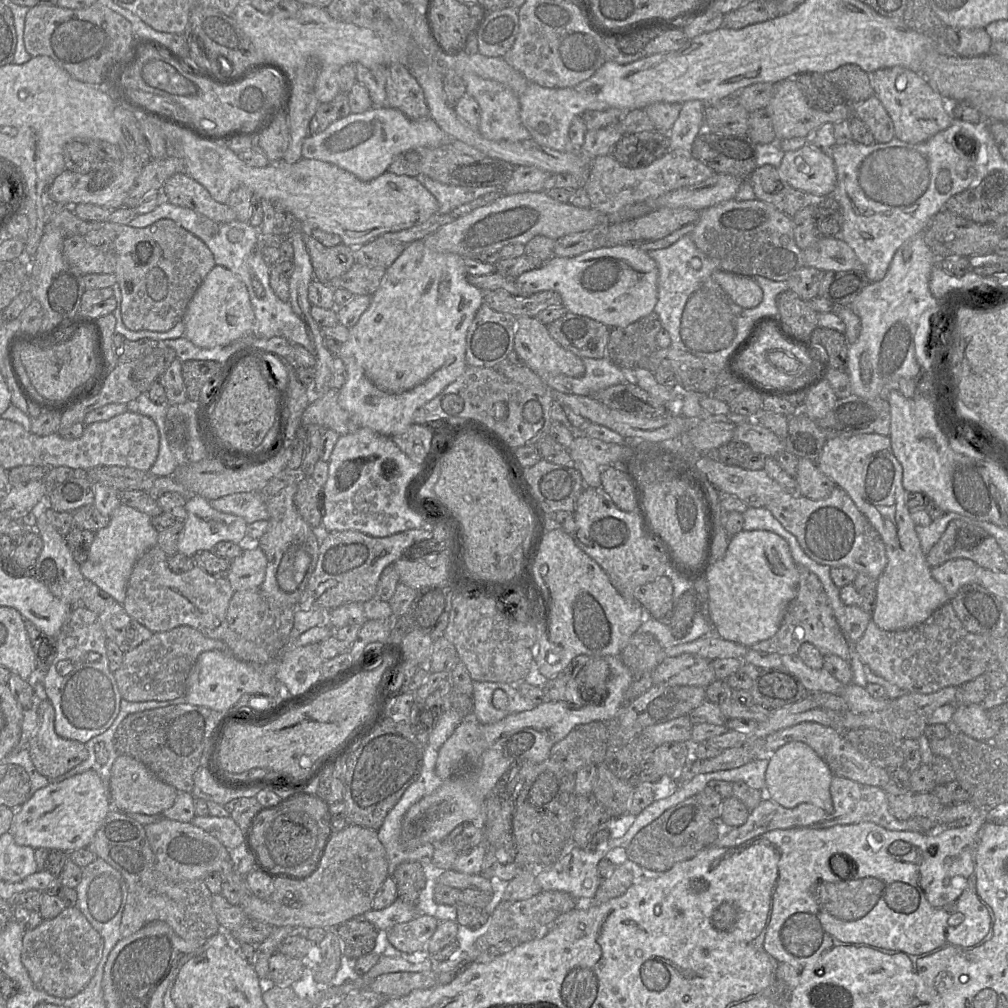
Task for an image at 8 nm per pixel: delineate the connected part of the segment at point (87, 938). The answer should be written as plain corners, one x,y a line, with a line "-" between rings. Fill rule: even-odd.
66,907
53,919
43,920
23,936
21,961
34,986
58,998
72,998
90,982
101,961
104,941
82,912

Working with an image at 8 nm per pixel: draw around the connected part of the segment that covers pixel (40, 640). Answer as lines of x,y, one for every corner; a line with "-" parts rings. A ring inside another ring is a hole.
25,620
25,628
36,660
35,673
38,673
38,679
43,683
57,654
57,639
48,636
29,620

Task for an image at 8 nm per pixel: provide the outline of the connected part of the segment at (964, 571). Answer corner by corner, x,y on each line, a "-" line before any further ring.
958,558
933,567
931,574
946,590
949,600
966,584
976,582
978,565
970,559

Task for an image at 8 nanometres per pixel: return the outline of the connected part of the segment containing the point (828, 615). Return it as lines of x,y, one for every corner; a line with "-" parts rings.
797,565
797,569
799,573
797,596
788,605
779,630
773,637
755,643
748,649
779,655
797,655
801,645
808,642
813,644
824,656
837,655
846,661
850,661
848,640
834,616
821,581
803,565

